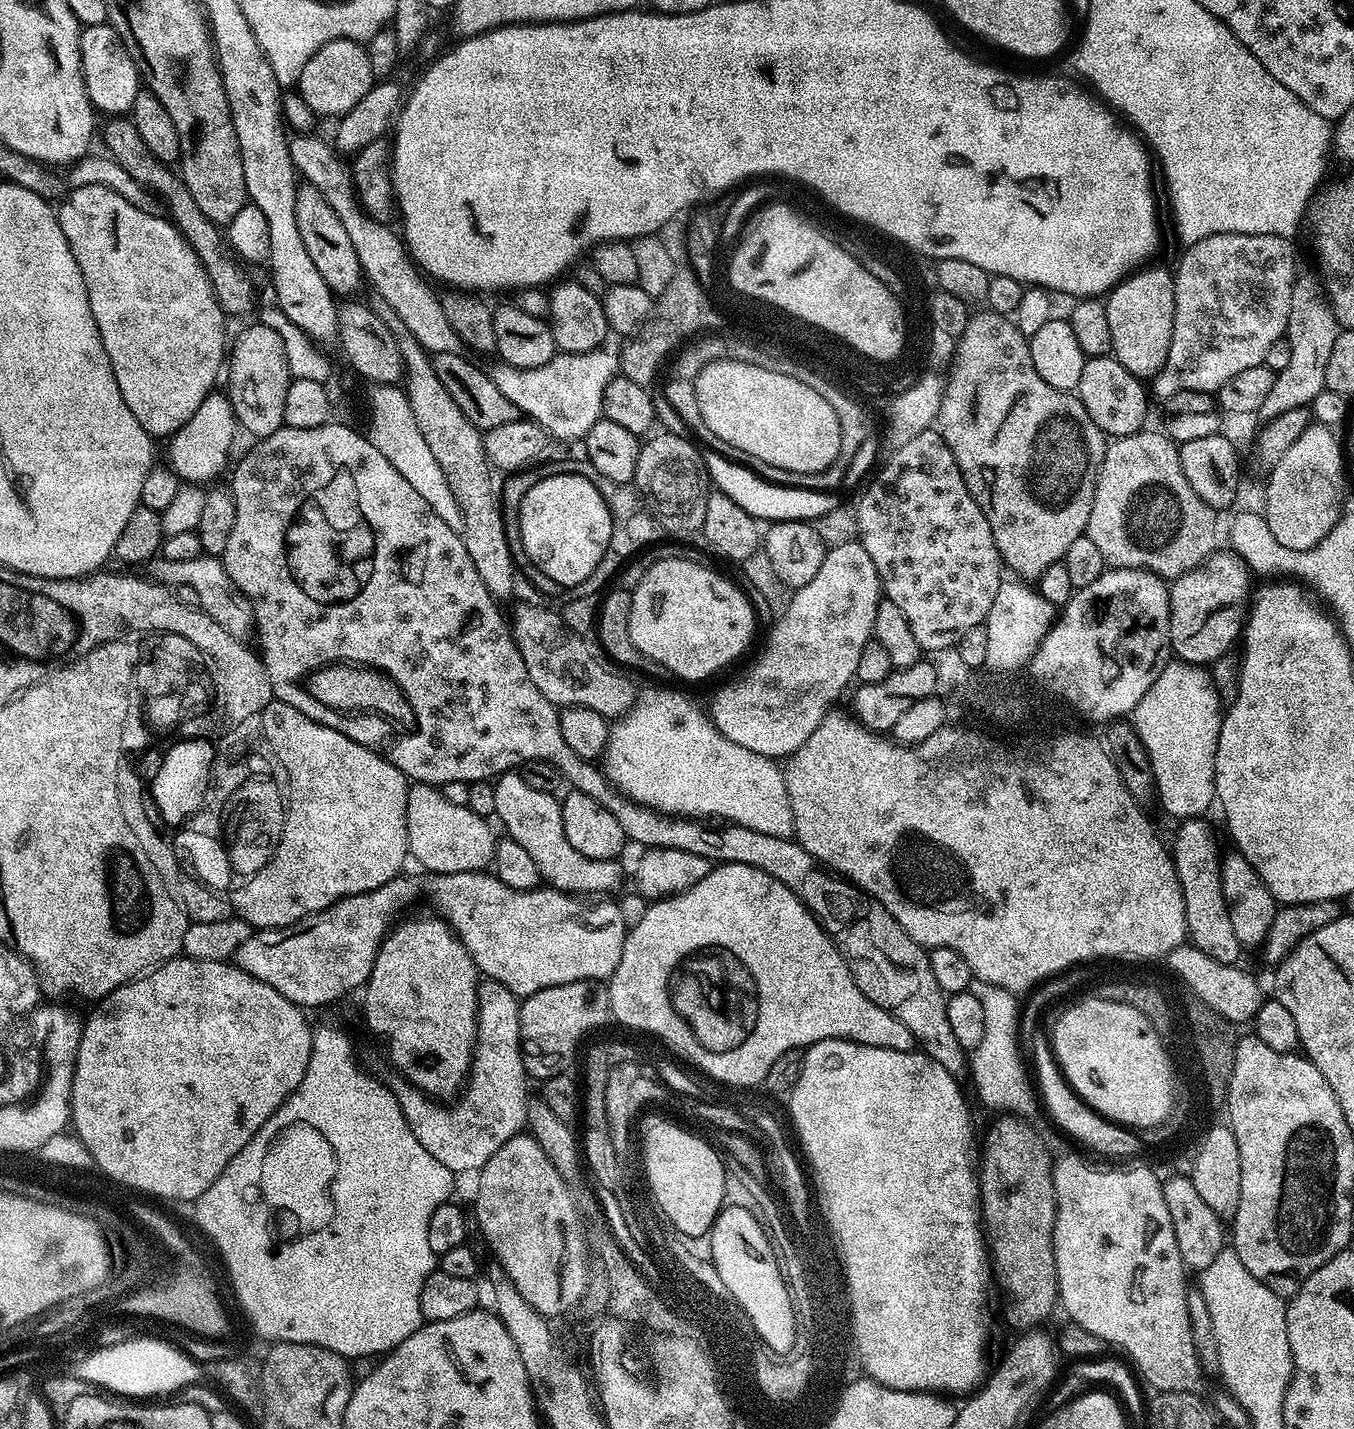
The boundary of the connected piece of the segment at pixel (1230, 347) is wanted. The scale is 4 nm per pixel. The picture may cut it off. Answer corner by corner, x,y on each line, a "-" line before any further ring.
1214,234
1204,238
1202,242
1191,244
1183,249
1180,265
1174,268
1174,330
1170,342
1170,354
1166,354
1164,369
1156,373
1150,380
1150,392
1157,401
1170,398
1170,394
1178,394
1178,390
1202,390
1203,392
1219,393
1220,387
1234,374
1242,374
1242,370
1250,370
1250,366
1264,363
1270,346
1274,342
1285,339
1290,322
1290,294
1298,275
1296,269
1296,252
1292,249
1293,241
1286,236
1271,236
1270,234

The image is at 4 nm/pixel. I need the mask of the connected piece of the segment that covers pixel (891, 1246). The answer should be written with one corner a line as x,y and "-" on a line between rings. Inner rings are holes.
823,1040
823,1041
822,1041
822,1042
818,1042
818,1043
817,1043
817,1044
809,1044
809,1045
808,1045
808,1047
807,1047
807,1049
806,1049
806,1051
805,1051
805,1052
804,1052
804,1065
803,1065
803,1066
802,1066
802,1074
801,1074
801,1075
800,1075
800,1077
799,1077
799,1078
798,1078
798,1082
797,1082
797,1083
796,1083
796,1085
795,1085
795,1086
794,1086
794,1090
793,1090
793,1091
792,1091
792,1093
791,1093
791,1094
790,1094
790,1095
789,1095
789,1096
788,1096
788,1097
787,1097
787,1100
786,1100
786,1103
787,1103
787,1104
789,1104
789,1106
791,1106
791,1107
792,1107
792,1108
796,1108
796,1124
800,1124
800,1132
804,1132
804,1144
808,1144
808,1152
812,1152
812,1160
813,1160
813,1162
815,1162
815,1164
816,1164
816,1176
820,1176
820,1197
819,1197
819,1198
820,1198
820,1199
822,1199
822,1200
823,1200
823,1202
824,1202
824,1205
826,1205
826,1206
827,1206
827,1208
828,1208
828,1220
832,1220
832,1228
836,1228
836,1236
840,1236
840,1248
844,1248
844,1260
848,1260
848,1276
852,1276
852,1296
853,1296
853,1297
854,1297
854,1299
855,1299
855,1311
856,1311
856,1336
860,1336
860,1345
862,1345
862,1350
861,1350
861,1351
860,1351
860,1352
859,1352
859,1354
858,1354
858,1360
861,1360
861,1362
862,1362
862,1363
864,1363
864,1368
865,1368
865,1370
866,1370
866,1371
868,1371
868,1372
865,1372
865,1373
867,1373
867,1375
868,1375
868,1376
869,1376
869,1377
871,1377
871,1379
873,1379
873,1380
875,1380
875,1381
876,1381
876,1383
877,1383
877,1384
884,1384
884,1385
886,1385
886,1387
887,1387
887,1388
893,1388
893,1389
894,1389
894,1390
902,1390
902,1391
903,1391
903,1392
931,1392
931,1393
933,1393
933,1394
952,1394
952,1393
948,1393
948,1392
966,1392
966,1393
964,1393
964,1394
968,1394
968,1393
971,1393
971,1392
972,1392
972,1391
973,1391
973,1389
975,1389
975,1388
976,1388
976,1387
977,1387
977,1385
979,1385
979,1384
980,1384
980,1383
981,1383
981,1381
983,1381
983,1380
984,1380
984,1379
985,1379
985,1376
986,1376
986,1370
985,1370
985,1374
984,1374
984,1343
986,1343
986,1342
987,1342
987,1340
988,1340
988,1324
987,1324
987,1322
986,1322
986,1321
984,1321
984,1299
986,1299
986,1298
987,1298
987,1296
988,1296
988,1284
989,1284
989,1288
990,1288
990,1253
989,1253
989,1251
988,1251
988,1249
987,1249
987,1247
986,1247
986,1237
985,1237
985,1234
984,1234
984,1229
983,1229
983,1227
982,1227
982,1221
981,1221
981,1219
980,1219
980,1181
979,1181
979,1179
978,1179
978,1164
977,1164
977,1161
976,1161
976,1160
975,1160
975,1159
974,1159
974,1152
973,1152
973,1156
972,1156
972,1120
971,1120
971,1118
970,1118
970,1117
968,1117
968,1104
967,1104
967,1102
966,1102
966,1101
964,1101
964,1096
963,1096
963,1094
962,1094
962,1093
960,1093
960,1088
959,1088
959,1086
958,1086
958,1085
956,1085
956,1080
957,1080
957,1077
956,1077
956,1076
955,1076
955,1075
953,1075
953,1073
951,1073
951,1072
947,1072
947,1071
946,1071
946,1069
945,1069
945,1068
944,1068
944,1067
942,1067
942,1065
940,1065
940,1064
939,1064
939,1063
938,1063
938,1062
934,1062
934,1061
933,1061
933,1060
932,1060
932,1059
931,1059
931,1058
929,1058
929,1057
928,1057
928,1056
926,1056
926,1055
924,1055
924,1053
923,1053
923,1051
920,1051
920,1050
913,1050
913,1051
911,1051
911,1052
899,1052
899,1051
898,1051
898,1050
886,1050
886,1049
885,1049
885,1048
875,1048
875,1047
874,1047
874,1046
866,1046
866,1045
865,1045
865,1044
855,1044
855,1042
853,1042
853,1040

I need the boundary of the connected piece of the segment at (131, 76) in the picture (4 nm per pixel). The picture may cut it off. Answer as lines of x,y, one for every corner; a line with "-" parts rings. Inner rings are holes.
89,24
81,31
80,69
84,75
88,97
97,113
109,112
108,116
112,118
131,113
134,98
142,91
142,81
122,38
113,30
111,24

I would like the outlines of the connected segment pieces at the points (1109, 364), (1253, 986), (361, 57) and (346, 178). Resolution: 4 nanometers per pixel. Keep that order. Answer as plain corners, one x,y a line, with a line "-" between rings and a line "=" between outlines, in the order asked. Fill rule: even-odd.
1113,355
1087,357
1075,393
1080,397
1082,406
1086,406
1086,414
1094,418
1094,426
1102,429
1105,437
1129,436
1145,427
1149,389
1141,377
1130,374
1130,370
1126,370
1126,366
1122,366
1122,362
1118,362
=
1190,942
1179,944
1174,950
1168,952
1166,963
1169,968
1178,974
1181,980
1195,993
1192,993
1204,1006
1205,1004
1210,1008
1211,1013
1224,1019
1227,1023
1240,1024
1242,1022
1253,1021
1257,1014
1257,1010
1262,1003
1262,995
1260,996
1260,988
1257,982
1246,972
1240,970
1237,965
1229,965
1214,961
1208,954
1202,953
=
335,40
322,46
322,50
318,50
310,62
306,62
298,81
298,91
317,117
340,118
361,101
373,83
367,47
359,40
=
296,134
289,139
288,149
297,173
307,183
313,184
322,198
330,202
330,210
334,210
334,214
342,218
342,226
346,226
346,234
350,234
354,250
358,250
358,262
362,262
367,283
372,283
374,292
390,302
390,306
404,323
403,331
412,335
429,353
457,351
458,341
444,313
443,303
438,296
436,300
435,294
423,284
425,281
406,255
401,237
397,233
395,236
389,225
371,220
360,207
356,186
352,183
351,169
345,161
343,164
339,160
341,157
336,148
329,141
327,144
326,141
319,140
316,134

